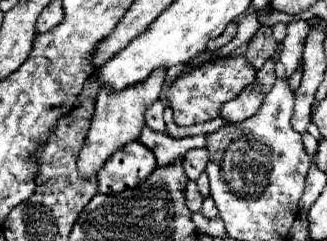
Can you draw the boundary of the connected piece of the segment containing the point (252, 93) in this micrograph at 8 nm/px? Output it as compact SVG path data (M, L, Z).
M269 59L257 71L255 83L249 85L237 99L233 99L221 107L221 117L231 123L241 123L249 117L253 117L259 111L269 89L273 89L273 83L275 83L275 61Z

